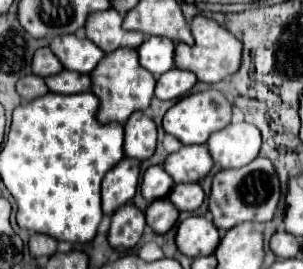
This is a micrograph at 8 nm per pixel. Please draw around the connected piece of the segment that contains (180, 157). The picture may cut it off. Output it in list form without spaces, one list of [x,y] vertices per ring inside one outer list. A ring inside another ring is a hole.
[[[182,146],[164,162],[164,170],[176,184],[200,182],[212,168],[212,156],[206,146]]]

